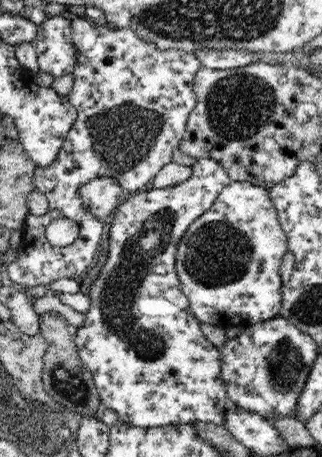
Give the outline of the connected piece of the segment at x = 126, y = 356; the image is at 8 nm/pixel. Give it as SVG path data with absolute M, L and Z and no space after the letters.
M197 159L191 166L192 176L173 187L155 188L146 191L138 191L138 194L126 199L123 204L115 210L114 222L109 222L110 236L108 236L108 257L104 268L100 270L94 284L88 288L89 307L85 312L86 320L80 328L73 329L75 342L80 360L82 360L85 371L89 372L94 379L102 404L110 410L114 410L119 420L128 423L130 426L140 428L152 428L156 426L168 426L168 424L193 424L197 421L211 422L218 426L226 422L227 411L232 408L233 403L228 399L228 394L221 377L222 356L220 350L213 346L202 333L201 323L196 319L194 313L189 309L189 300L181 291L180 279L175 269L177 246L180 238L184 236L188 226L199 219L200 216L212 208L220 191L227 187L231 180L224 172L221 164L212 159Z

